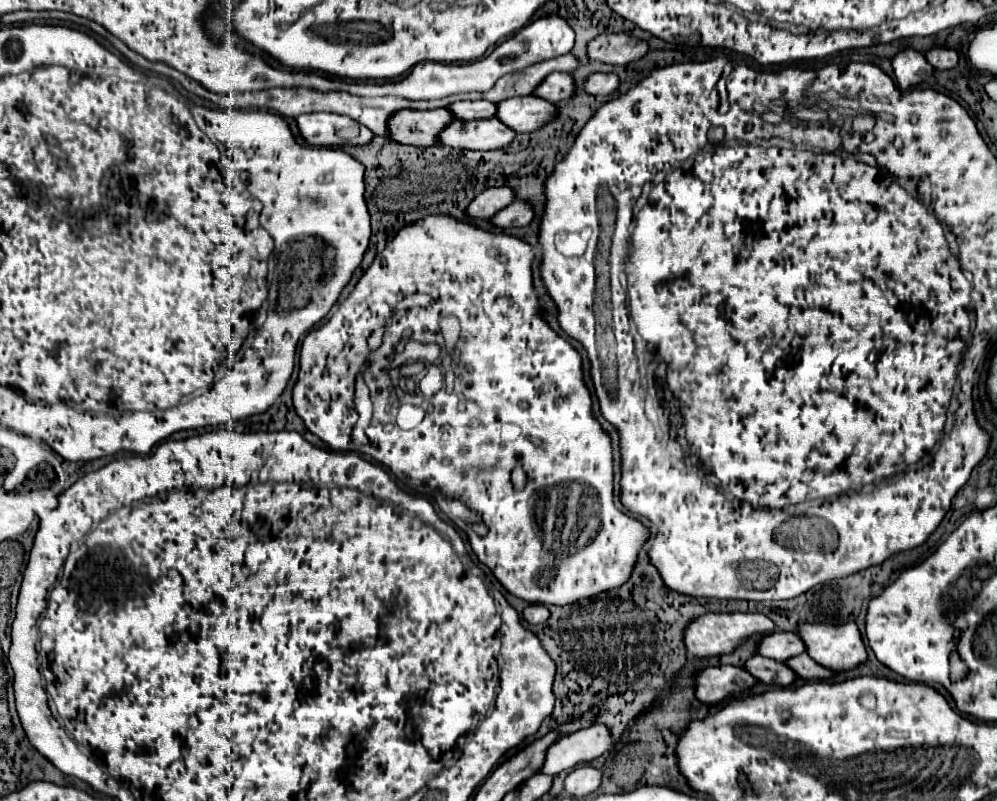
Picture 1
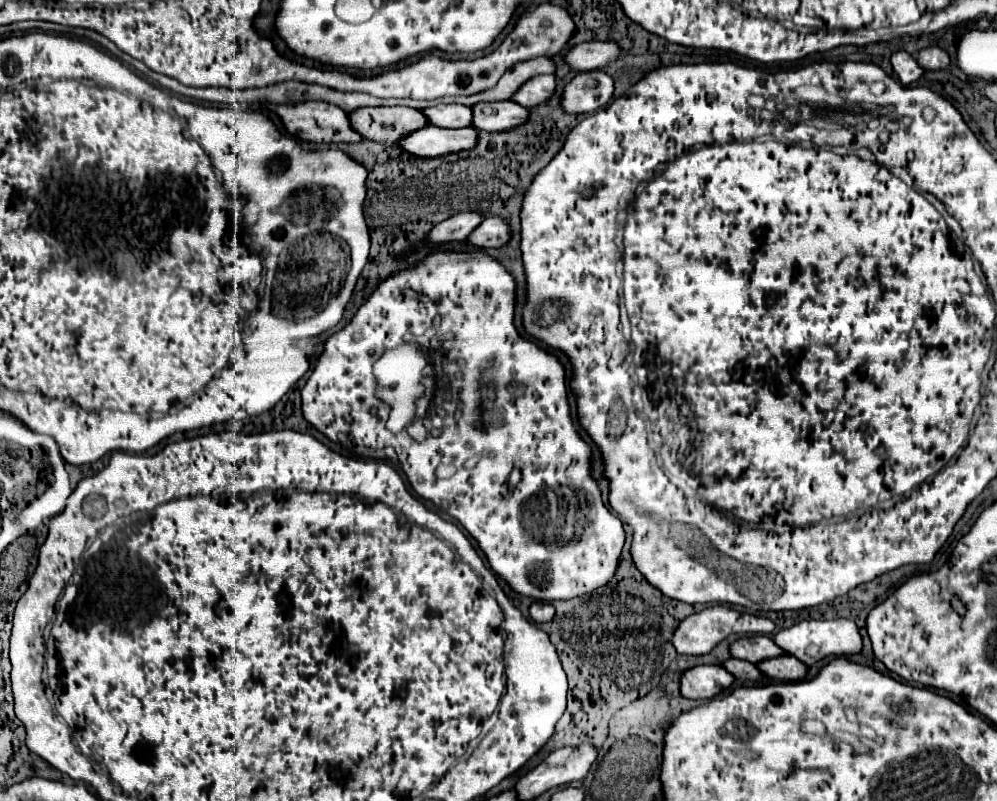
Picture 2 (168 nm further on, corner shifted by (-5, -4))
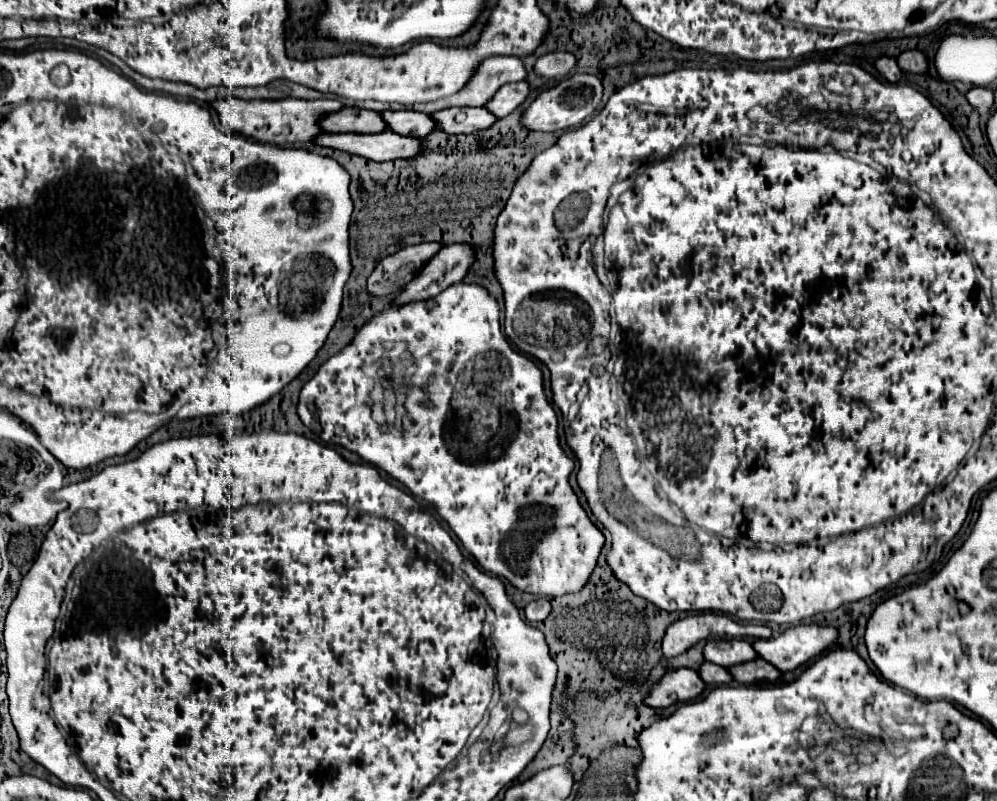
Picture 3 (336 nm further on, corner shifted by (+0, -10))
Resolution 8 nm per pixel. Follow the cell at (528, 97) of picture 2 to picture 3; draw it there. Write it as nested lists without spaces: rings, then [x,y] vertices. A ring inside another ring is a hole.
[[[526,80],[522,82],[514,82],[514,84],[504,84],[496,96],[486,104],[486,108],[498,116],[498,118],[504,118],[508,116],[510,112],[514,112],[530,94],[530,84]]]

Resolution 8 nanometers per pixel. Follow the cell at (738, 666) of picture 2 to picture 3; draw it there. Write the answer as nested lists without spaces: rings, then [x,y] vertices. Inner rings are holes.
[[[704,662],[698,672],[700,672],[700,678],[704,678],[704,682],[710,686],[724,686],[724,684],[734,682],[734,678],[730,678],[730,670],[710,664],[710,662]]]

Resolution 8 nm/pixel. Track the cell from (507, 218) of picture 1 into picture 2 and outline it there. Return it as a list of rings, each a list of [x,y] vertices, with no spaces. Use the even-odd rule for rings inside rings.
[[[485,218],[469,236],[467,244],[475,248],[501,248],[509,240],[509,226],[503,218]]]

